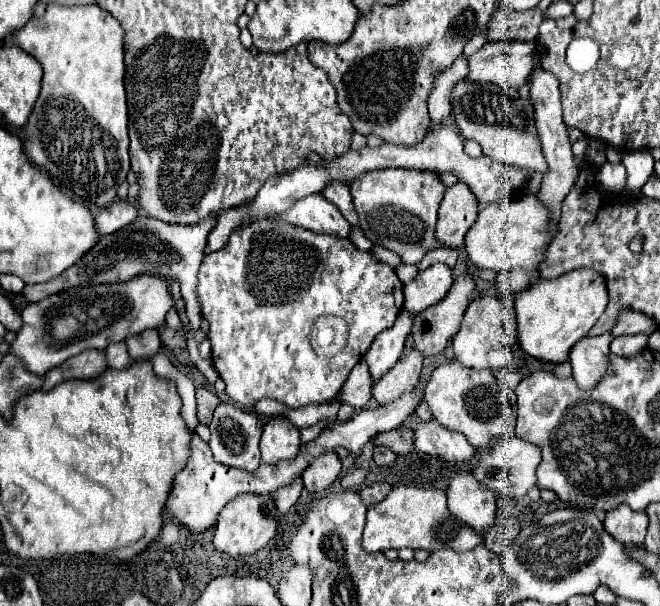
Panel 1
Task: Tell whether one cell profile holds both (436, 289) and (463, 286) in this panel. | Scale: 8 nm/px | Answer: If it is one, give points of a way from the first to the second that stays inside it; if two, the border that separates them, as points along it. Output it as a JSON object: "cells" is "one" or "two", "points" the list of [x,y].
{"cells":"two","points":[[413,316],[427,311],[427,308],[443,300],[447,292],[450,292],[454,280]]}

